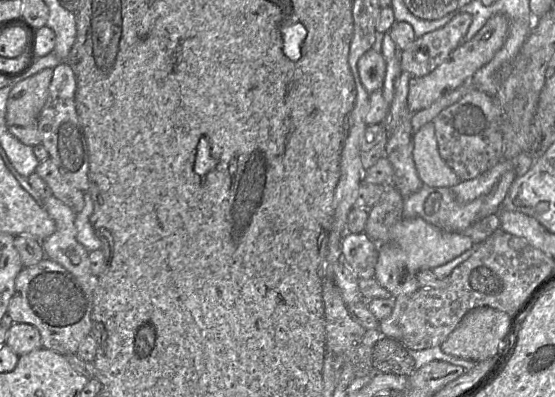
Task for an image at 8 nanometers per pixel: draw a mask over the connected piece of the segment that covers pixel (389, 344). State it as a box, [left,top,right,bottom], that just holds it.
[372,336,415,376]

